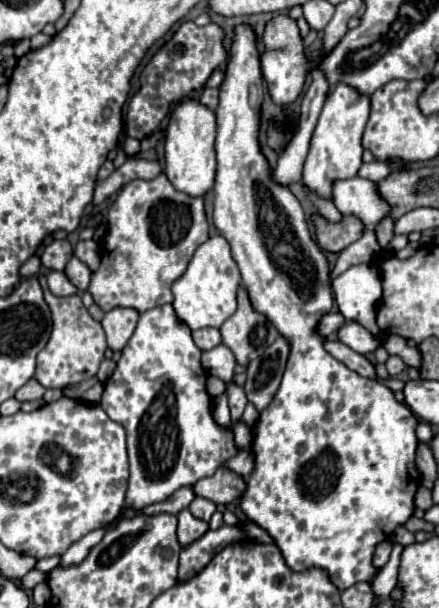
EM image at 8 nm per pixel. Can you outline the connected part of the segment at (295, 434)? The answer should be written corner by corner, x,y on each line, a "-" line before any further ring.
239,24
233,28
233,44
225,80
219,86
219,106
215,110
217,176
213,224
231,246
253,310
265,314
289,342
289,358
281,386
255,426
255,472
245,478
247,490
241,498
241,510
251,522
273,536
289,568
297,572
313,566
325,568
331,582
339,590
347,590
357,582
373,578
377,572
371,564
375,546
413,516
413,496
419,488
419,472
415,466
415,428
419,422
405,404
395,400
385,384
359,376
325,350
327,338
317,332
317,324
333,306
329,260
311,236
299,200
287,186
273,180
273,172
259,144
261,102
263,78
257,36
249,24

